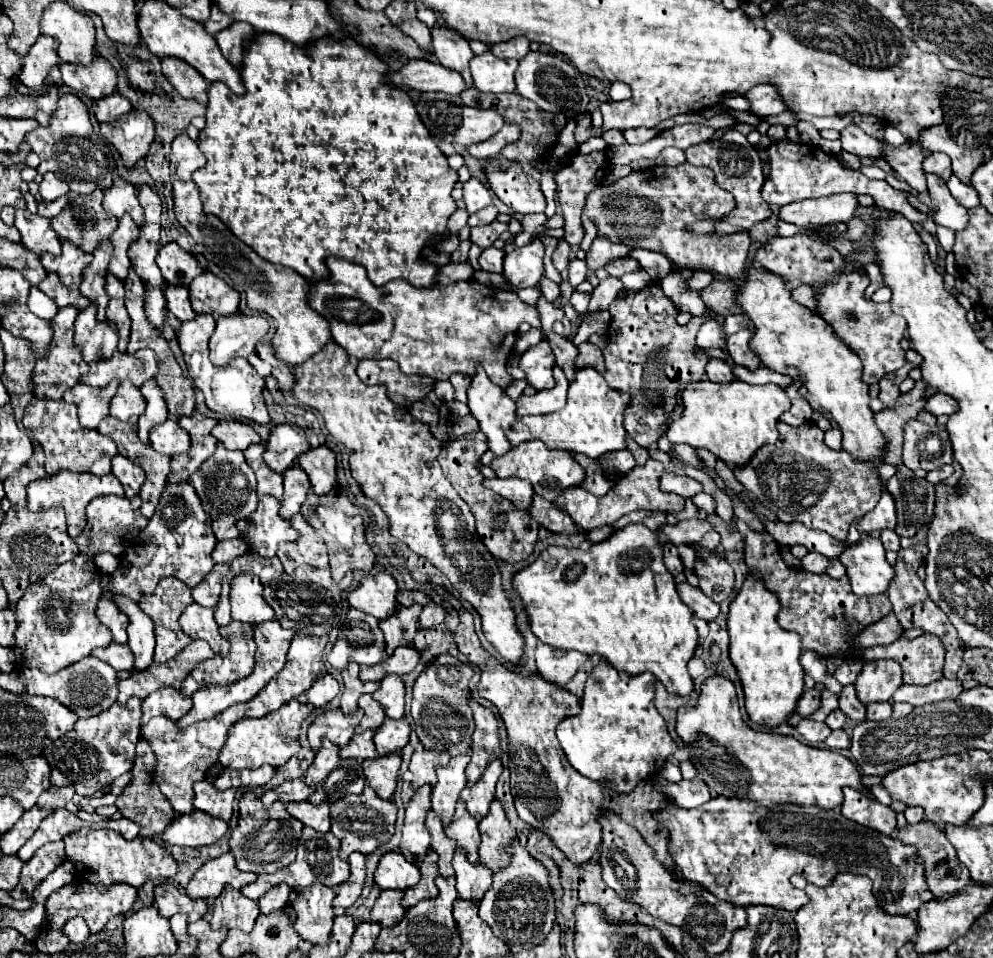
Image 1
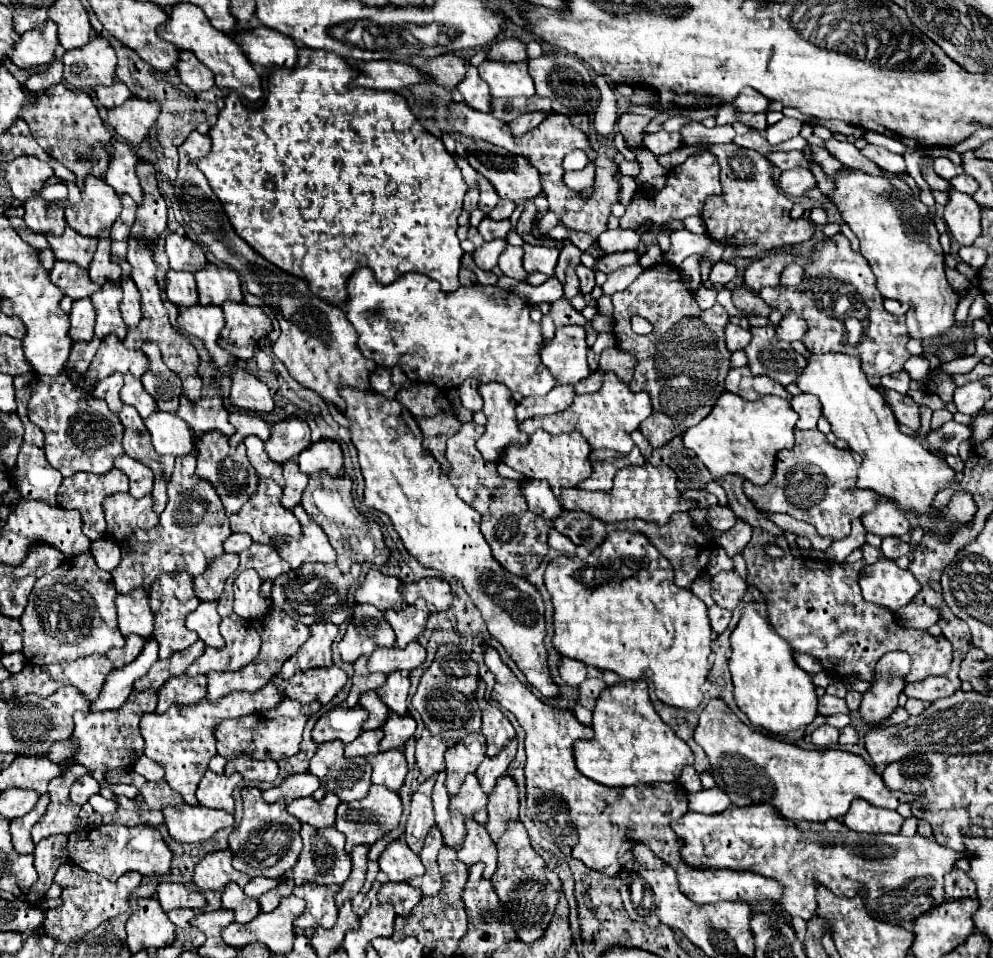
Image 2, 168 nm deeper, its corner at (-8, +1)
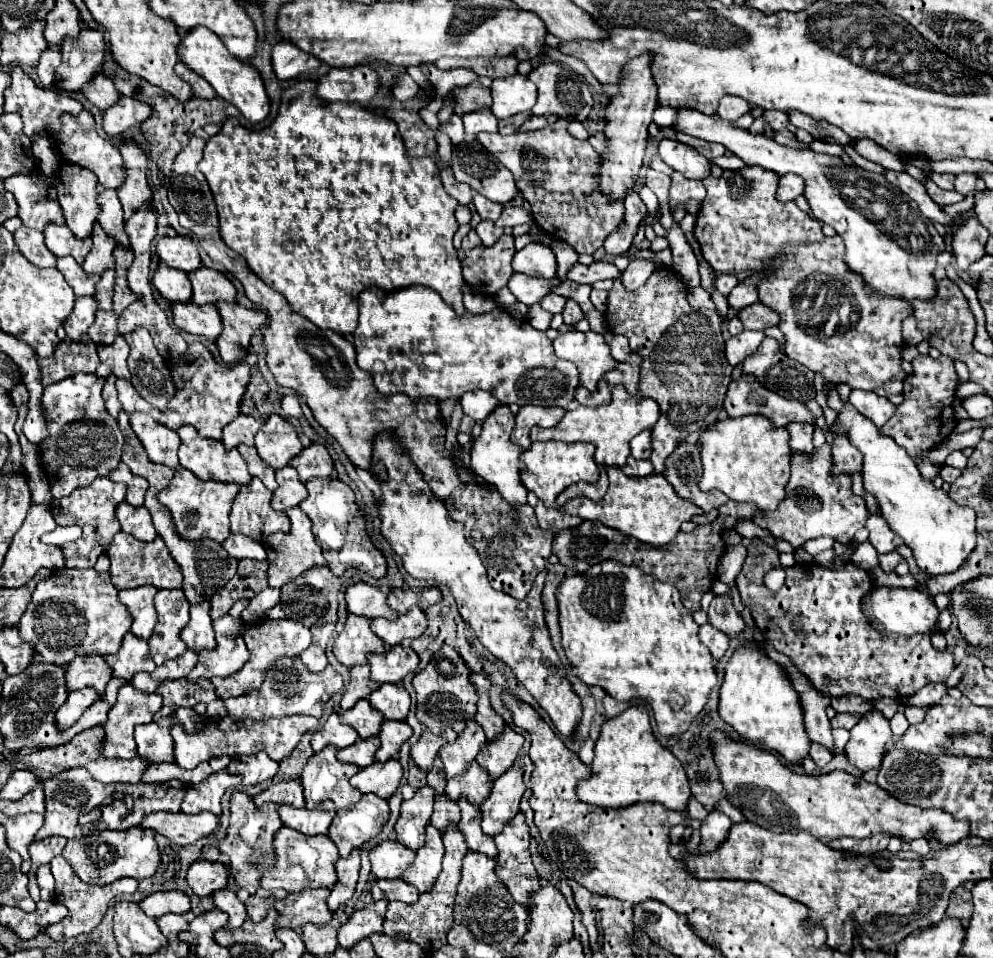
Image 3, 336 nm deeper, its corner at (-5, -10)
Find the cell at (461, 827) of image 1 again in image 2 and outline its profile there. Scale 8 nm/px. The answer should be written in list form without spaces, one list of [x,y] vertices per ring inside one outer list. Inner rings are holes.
[[[469,773],[461,785],[461,789],[451,795],[453,809],[459,809],[465,817],[475,819],[477,823],[485,823],[487,817],[487,795],[483,793],[477,777]]]

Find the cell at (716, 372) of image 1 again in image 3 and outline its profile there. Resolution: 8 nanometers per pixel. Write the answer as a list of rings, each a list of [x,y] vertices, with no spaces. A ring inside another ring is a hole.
[[[742,374],[740,380],[734,380],[726,392],[726,400],[724,400],[724,410],[728,412],[728,416],[738,418],[738,416],[746,416],[746,414],[762,414],[766,418],[770,418],[774,422],[774,426],[786,426],[792,420],[802,420],[802,422],[814,422],[812,414],[806,410],[806,406],[798,400],[786,400],[782,396],[778,396],[776,392],[766,390],[756,376],[750,374]]]

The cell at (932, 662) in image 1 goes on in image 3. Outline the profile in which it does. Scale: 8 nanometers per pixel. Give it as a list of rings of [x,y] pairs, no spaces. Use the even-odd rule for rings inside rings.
[[[752,538],[750,546],[748,546],[748,558],[746,558],[744,566],[742,566],[742,572],[740,572],[738,578],[736,578],[736,586],[738,586],[738,590],[740,590],[742,602],[744,602],[744,606],[750,608],[752,618],[754,618],[756,626],[764,632],[766,642],[770,642],[778,652],[790,656],[792,662],[796,664],[796,668],[798,668],[804,676],[810,678],[810,682],[814,684],[814,688],[816,688],[818,692],[822,692],[822,694],[826,694],[826,696],[832,696],[832,698],[840,698],[840,696],[848,696],[848,694],[862,696],[862,698],[866,698],[866,700],[874,700],[874,698],[882,698],[882,696],[888,696],[888,698],[902,698],[902,696],[912,696],[914,692],[918,692],[918,688],[924,688],[924,686],[930,684],[930,682],[946,682],[946,678],[950,676],[952,666],[954,666],[952,654],[950,654],[948,650],[944,650],[944,652],[936,650],[936,648],[932,646],[932,642],[930,642],[930,636],[910,636],[910,640],[902,640],[902,636],[884,636],[884,634],[876,632],[876,630],[870,626],[870,622],[868,622],[866,616],[862,614],[860,600],[862,600],[862,596],[872,588],[872,578],[870,578],[870,574],[868,574],[866,570],[858,568],[856,564],[848,562],[842,570],[830,570],[830,568],[818,566],[818,564],[796,564],[796,566],[790,568],[791,574],[789,574],[789,568],[785,568],[785,583],[778,592],[772,592],[772,590],[768,590],[768,588],[764,586],[764,574],[766,574],[770,568],[780,568],[780,552],[778,552],[776,548],[772,548],[772,546],[768,546],[762,538]]]

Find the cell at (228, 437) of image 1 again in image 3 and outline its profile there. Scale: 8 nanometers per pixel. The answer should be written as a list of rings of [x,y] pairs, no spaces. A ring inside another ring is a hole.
[[[238,416],[234,422],[226,424],[224,428],[224,436],[222,442],[226,446],[226,450],[236,448],[238,444],[246,444],[246,446],[254,446],[254,436],[260,430],[262,422],[248,418],[248,416]]]

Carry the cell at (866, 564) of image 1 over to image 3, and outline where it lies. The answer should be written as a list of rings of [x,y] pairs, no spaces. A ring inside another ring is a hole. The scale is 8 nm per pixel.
[[[874,586],[864,598],[862,598],[862,610],[870,624],[878,632],[886,634],[904,634],[912,636],[916,632],[922,634],[932,634],[936,632],[934,624],[938,618],[938,610],[934,606],[932,596],[918,588],[890,588],[890,586]]]

